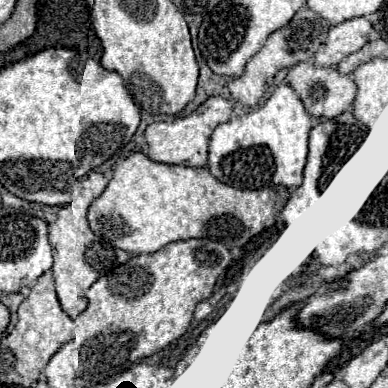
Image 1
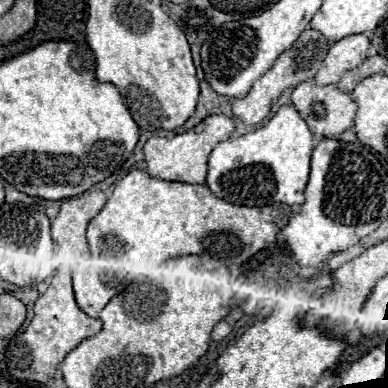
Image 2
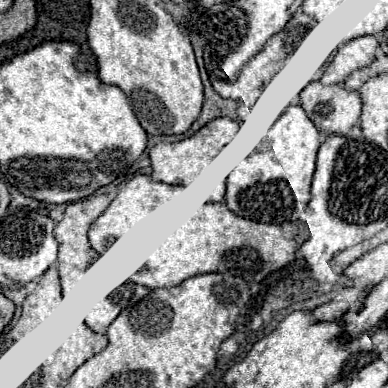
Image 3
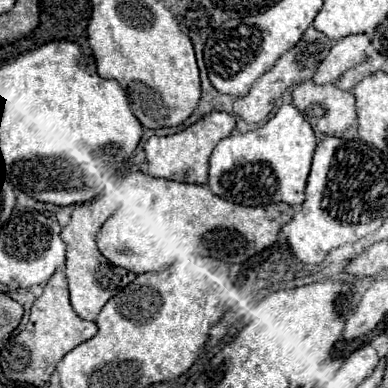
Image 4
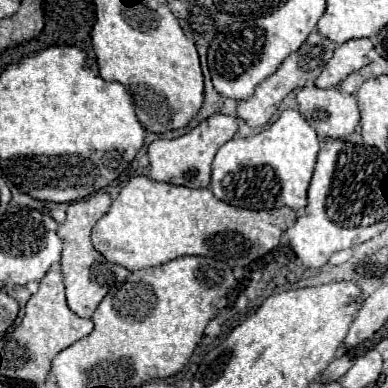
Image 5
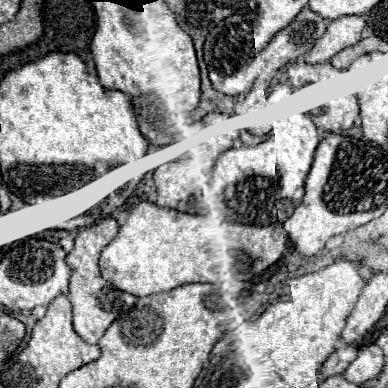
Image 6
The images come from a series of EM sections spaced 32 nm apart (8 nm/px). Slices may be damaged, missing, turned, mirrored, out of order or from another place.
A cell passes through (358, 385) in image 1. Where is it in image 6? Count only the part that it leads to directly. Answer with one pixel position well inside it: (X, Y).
(369, 365)

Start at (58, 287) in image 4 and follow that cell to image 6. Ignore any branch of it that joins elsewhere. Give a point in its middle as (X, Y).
(32, 376)

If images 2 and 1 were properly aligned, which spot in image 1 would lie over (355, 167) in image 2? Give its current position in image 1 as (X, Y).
(350, 148)

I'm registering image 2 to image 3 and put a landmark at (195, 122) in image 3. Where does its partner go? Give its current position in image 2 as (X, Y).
(189, 117)

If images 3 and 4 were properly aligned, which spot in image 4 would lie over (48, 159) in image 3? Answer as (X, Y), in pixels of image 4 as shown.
(54, 158)

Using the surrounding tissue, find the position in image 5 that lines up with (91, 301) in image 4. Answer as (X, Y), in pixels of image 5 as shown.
(87, 298)

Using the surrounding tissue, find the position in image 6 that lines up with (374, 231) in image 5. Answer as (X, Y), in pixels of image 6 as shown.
(371, 216)

